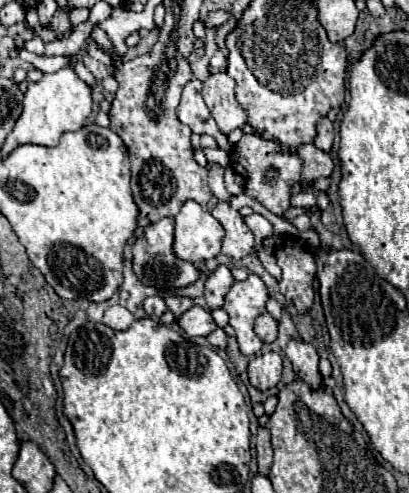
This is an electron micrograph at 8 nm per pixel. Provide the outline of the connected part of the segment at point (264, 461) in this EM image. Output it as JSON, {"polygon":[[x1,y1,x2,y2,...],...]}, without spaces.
{"polygon":[[259,426,257,432,257,462,259,462,259,472,261,474,269,474,269,466,273,462,273,448,271,448,271,434,267,428]]}

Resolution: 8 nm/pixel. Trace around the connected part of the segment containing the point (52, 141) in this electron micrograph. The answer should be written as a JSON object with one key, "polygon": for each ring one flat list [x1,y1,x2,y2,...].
{"polygon":[[73,66,57,70,53,74,45,74,39,82,29,84,29,90,23,100,23,112,13,132,5,138,5,144,1,148,1,158,7,158,17,146,23,144,39,144,49,148,57,146,61,134,83,128,89,114,91,114,91,90,75,74]]}

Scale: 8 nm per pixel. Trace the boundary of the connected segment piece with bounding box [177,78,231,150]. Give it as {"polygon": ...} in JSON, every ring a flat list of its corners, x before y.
{"polygon":[[191,80,185,84,183,94,181,94,181,102,177,108,177,116,183,124,187,124,193,132,197,134,209,134,217,140,219,148,223,150,231,150,231,142,227,140,227,136,217,128,209,108,205,106,203,98,201,98,201,80]]}

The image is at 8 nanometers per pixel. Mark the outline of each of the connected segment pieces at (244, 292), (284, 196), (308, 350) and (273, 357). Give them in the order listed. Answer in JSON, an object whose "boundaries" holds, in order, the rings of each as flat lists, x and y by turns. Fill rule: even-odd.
{"boundaries":[[[249,274,245,282,235,282,225,296,223,310,229,314,229,324,235,328,239,350,245,356,253,356,261,350,261,340,253,330,253,322,259,314,265,314,269,290,257,274]],[[243,134,237,144,233,144,235,162,231,162,231,168,243,176,245,180,245,194,263,204,269,212,283,218,285,210,291,206,291,186,299,182,303,162,297,154,283,154,279,152,279,146,269,140,261,140,255,134]],[[291,340,287,350,287,358,293,362,295,374,309,384,311,390,321,390,323,388,323,376,319,372,319,354,313,344,301,342,301,340]],[[263,352,249,358,249,382,261,392,273,388,281,380,283,362,275,352]]]}

